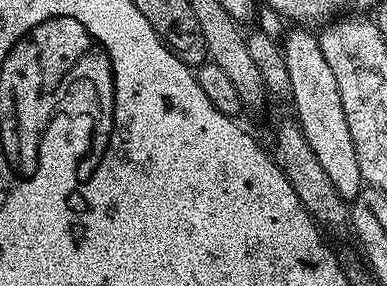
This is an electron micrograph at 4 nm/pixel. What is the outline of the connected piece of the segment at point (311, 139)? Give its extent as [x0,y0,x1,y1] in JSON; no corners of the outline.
[282,26,365,202]

